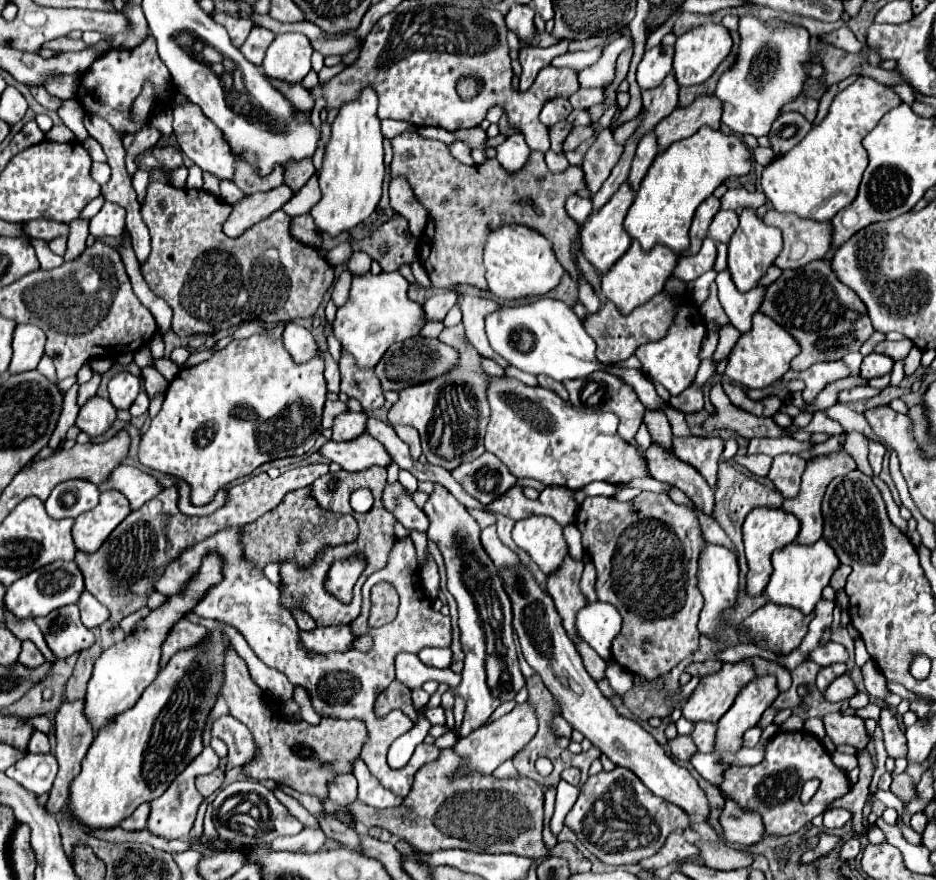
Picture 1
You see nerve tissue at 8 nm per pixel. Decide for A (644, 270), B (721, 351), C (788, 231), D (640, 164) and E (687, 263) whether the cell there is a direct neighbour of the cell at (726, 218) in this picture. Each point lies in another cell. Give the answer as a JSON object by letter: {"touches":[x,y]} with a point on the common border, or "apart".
{"A":"apart","B":"apart","C":"apart","D":"apart","E":{"touches":[712,239]}}

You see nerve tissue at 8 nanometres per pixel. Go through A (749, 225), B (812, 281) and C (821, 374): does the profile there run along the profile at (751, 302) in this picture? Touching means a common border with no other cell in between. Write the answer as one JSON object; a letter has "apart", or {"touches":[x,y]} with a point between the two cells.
{"A":{"touches":[735,285]},"B":{"touches":[762,298]},"C":"apart"}

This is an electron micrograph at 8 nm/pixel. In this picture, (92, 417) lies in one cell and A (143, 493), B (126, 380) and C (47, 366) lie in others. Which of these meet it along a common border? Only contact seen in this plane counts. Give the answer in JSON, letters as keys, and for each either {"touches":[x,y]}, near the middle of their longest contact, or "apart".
{"A":"apart","B":{"touches":[111,403]},"C":"apart"}

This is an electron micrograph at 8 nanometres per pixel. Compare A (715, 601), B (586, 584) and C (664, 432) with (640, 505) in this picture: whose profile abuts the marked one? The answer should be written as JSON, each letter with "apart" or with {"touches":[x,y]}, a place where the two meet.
{"A":{"touches":[699,589]},"B":{"touches":[595,578]},"C":"apart"}

